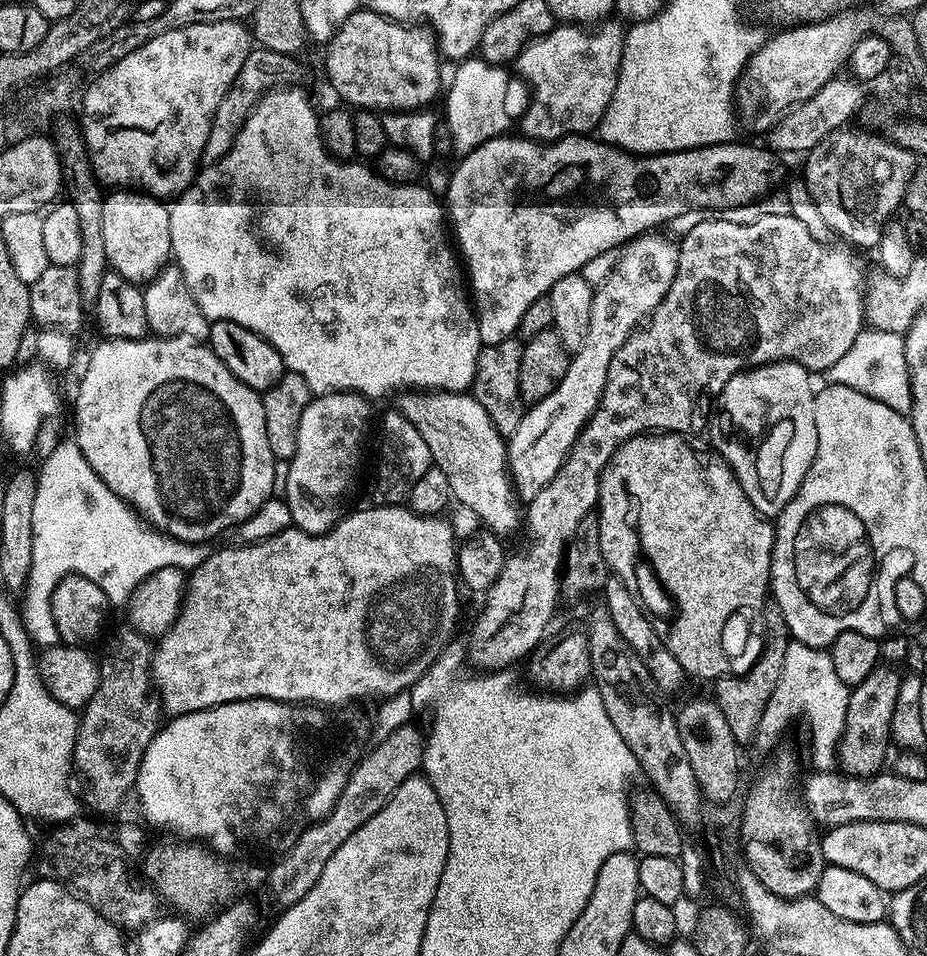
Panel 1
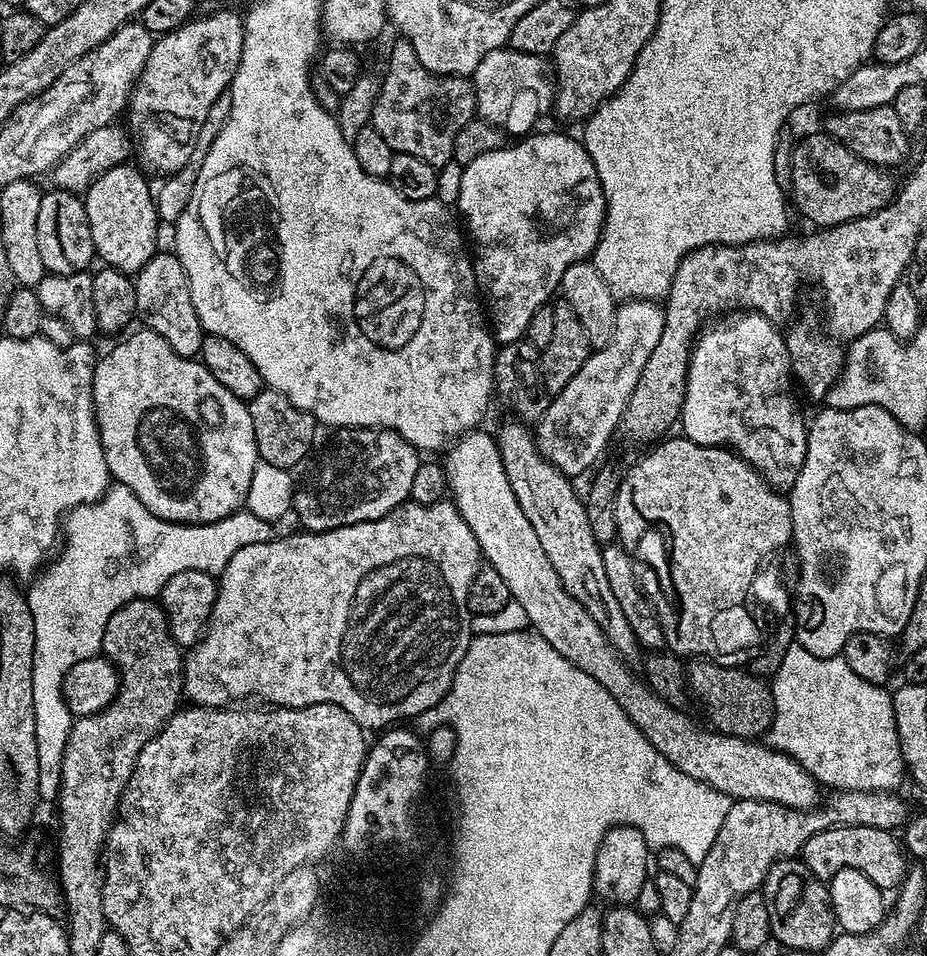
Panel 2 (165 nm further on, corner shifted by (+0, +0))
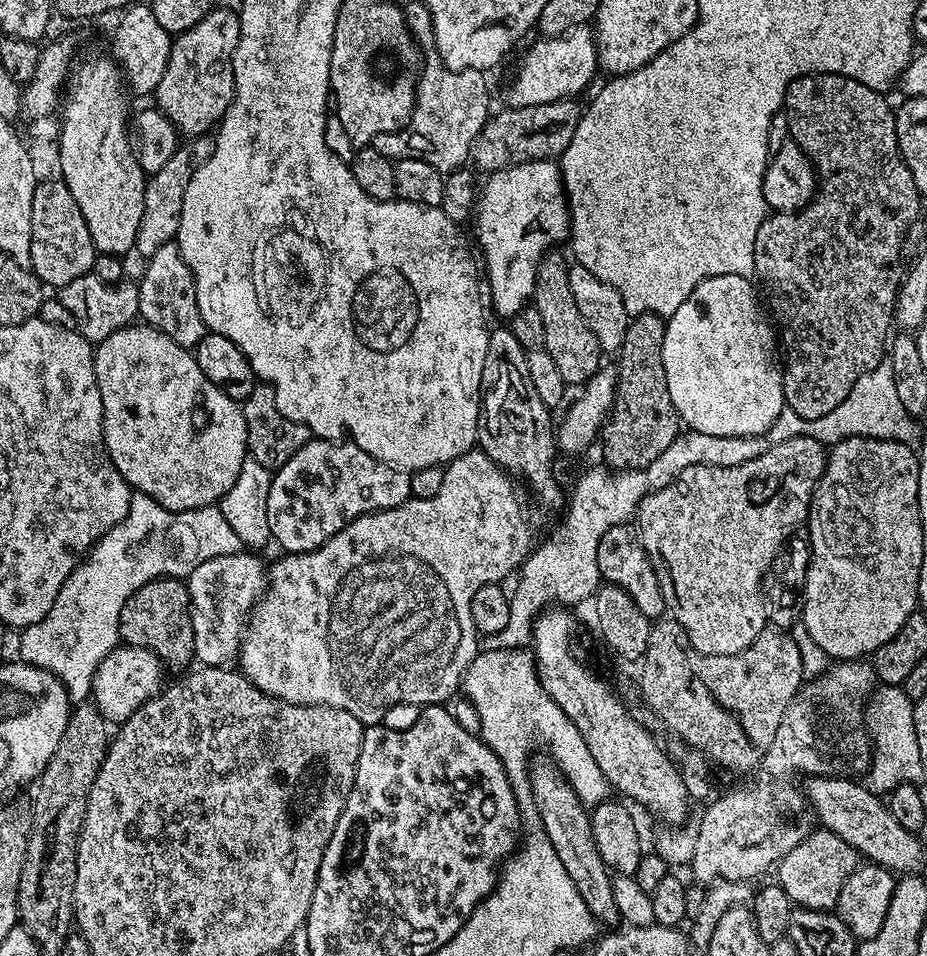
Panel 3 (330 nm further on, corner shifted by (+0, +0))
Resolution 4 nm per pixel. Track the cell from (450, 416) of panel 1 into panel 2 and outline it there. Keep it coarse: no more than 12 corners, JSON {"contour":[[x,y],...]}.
{"contour":[[491,431],[443,461],[515,607],[682,774],[801,810],[821,785],[767,743],[679,712],[550,566]]}

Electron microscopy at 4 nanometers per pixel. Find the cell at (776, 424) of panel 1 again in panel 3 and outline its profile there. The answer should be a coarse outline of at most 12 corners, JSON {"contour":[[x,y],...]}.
{"contour":[[749,277],[667,317],[691,431],[762,436],[785,411],[778,336]]}

